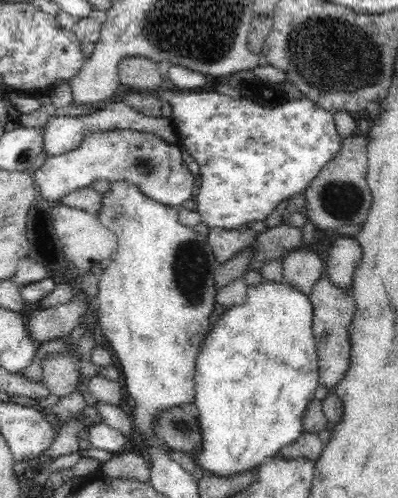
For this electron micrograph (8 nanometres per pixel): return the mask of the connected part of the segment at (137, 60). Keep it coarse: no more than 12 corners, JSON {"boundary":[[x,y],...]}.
{"boundary":[[141,57],[120,62],[122,86],[154,93],[164,84],[156,63]]}

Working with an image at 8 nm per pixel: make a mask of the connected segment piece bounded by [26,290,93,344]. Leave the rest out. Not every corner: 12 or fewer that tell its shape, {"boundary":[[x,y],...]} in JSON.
{"boundary":[[76,290],[70,304],[36,310],[26,326],[39,344],[68,335],[92,301]]}

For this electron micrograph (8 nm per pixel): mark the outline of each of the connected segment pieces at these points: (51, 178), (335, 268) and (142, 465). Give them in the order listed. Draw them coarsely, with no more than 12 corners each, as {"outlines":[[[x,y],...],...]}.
{"outlines":[[[94,132],[31,171],[58,200],[102,178],[126,179],[178,208],[194,175],[178,143]],[[338,235],[324,276],[350,289],[362,260],[360,241]],[[134,452],[98,465],[107,478],[151,478],[150,461]]]}

